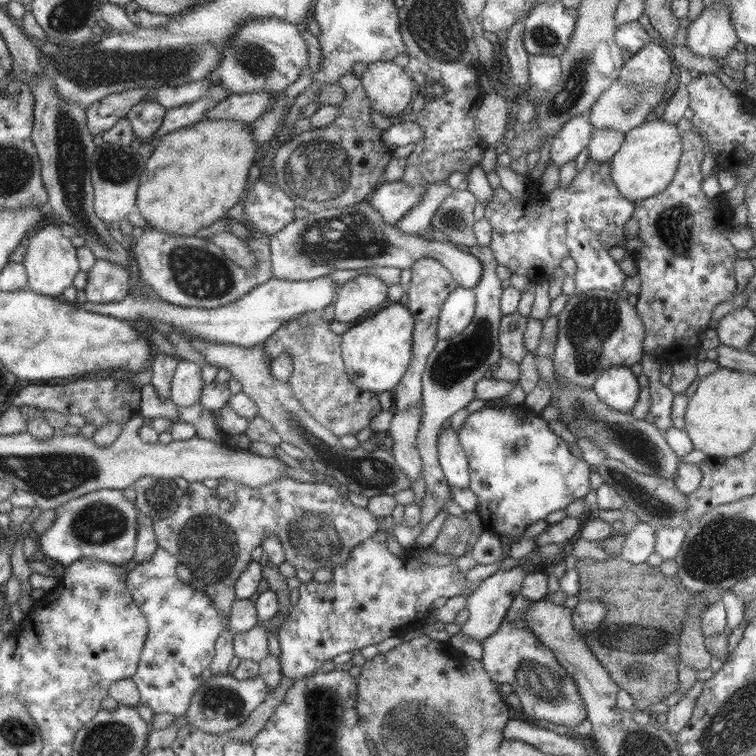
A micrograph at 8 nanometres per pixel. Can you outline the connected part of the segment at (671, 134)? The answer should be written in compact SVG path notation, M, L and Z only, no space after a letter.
M659 118L625 133L623 142L608 162L611 180L619 194L632 203L661 192L671 182L682 149L681 136L675 125Z

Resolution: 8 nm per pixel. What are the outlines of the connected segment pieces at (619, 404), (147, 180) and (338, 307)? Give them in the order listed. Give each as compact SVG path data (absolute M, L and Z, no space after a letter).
M610 367L601 372L592 390L613 410L629 413L639 396L639 384L629 367Z
M201 119L192 125L159 137L139 175L135 204L147 222L146 227L170 236L193 236L196 230L210 226L240 202L245 192L247 172L257 154L257 145L249 123L229 119Z
M371 275L355 276L347 280L337 290L332 320L346 323L375 315L388 298L388 286Z

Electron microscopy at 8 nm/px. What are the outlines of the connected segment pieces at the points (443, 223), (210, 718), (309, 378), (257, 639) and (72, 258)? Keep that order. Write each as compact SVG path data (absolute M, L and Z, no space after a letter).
M467 189L452 190L451 194L447 194L441 200L435 214L431 216L431 227L443 233L451 243L465 247L475 246L473 235L475 200Z
M230 674L211 675L202 679L199 687L193 691L189 706L184 713L186 725L211 735L224 736L232 728L242 725L252 710L263 703L267 694L267 684L258 675L240 680L235 679Z
M323 312L304 313L289 322L283 322L263 343L265 355L270 362L281 353L289 353L292 359L292 374L288 384L291 395L299 400L301 407L313 417L317 423L325 427L337 438L344 434L355 434L365 426L369 426L371 417L375 416L378 407L377 395L371 391L363 391L353 385L346 376L340 355L341 337L329 328L329 321L321 316Z
M259 624L249 630L234 633L232 640L234 655L240 660L259 662L267 657L267 631Z
M53 221L39 232L35 232L31 238L24 240L26 254L22 263L26 275L26 288L53 299L59 299L63 290L72 286L75 274L79 271L76 249L60 234L58 224L58 221Z

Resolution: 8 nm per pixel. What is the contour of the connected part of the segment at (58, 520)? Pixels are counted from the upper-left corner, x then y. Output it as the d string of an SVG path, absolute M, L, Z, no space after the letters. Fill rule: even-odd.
M99 488L77 496L60 504L54 509L55 521L45 532L39 535L39 548L42 553L41 559L44 557L55 560L59 567L68 566L71 562L79 559L95 559L117 566L124 565L127 561L132 560L137 536L137 518L138 511L133 504L123 496L121 490L113 490L113 488Z

